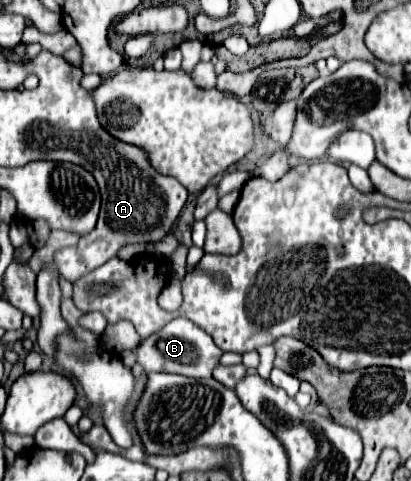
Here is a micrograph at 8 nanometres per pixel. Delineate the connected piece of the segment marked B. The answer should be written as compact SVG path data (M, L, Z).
M174 318L162 330L154 332L152 336L144 338L132 354L136 356L136 364L144 368L144 372L176 372L192 378L210 378L212 368L218 364L222 350L214 344L212 336L208 336L198 324L188 318Z

